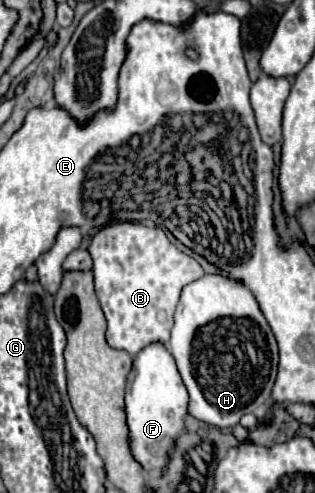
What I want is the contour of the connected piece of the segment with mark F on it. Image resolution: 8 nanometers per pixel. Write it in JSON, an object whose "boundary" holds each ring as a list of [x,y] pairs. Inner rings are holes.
{"boundary":[[[161,341],[143,347],[135,355],[129,377],[131,381],[127,381],[125,409],[131,435],[131,453],[135,459],[139,459],[139,463],[143,463],[145,471],[155,467],[163,469],[169,459],[167,453],[171,451],[179,433],[185,429],[183,419],[187,415],[187,389],[183,387],[173,355]]]}

